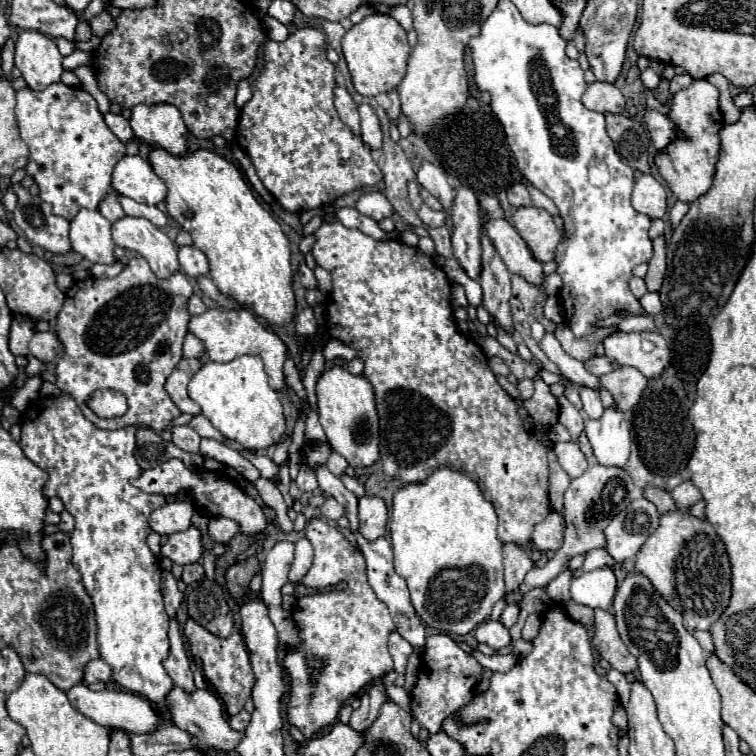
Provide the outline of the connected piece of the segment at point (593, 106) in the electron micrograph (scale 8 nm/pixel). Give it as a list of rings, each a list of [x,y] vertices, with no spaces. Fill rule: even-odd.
[[[594,82],[588,86],[588,90],[582,96],[582,104],[594,112],[612,112],[622,114],[624,112],[624,96],[622,92],[608,82]]]

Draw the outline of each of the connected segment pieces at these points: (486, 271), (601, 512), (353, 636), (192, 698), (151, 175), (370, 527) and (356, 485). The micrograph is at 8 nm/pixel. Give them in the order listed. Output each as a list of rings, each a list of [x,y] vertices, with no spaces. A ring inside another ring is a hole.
[[[486,232],[482,236],[482,274],[480,274],[478,282],[480,282],[482,290],[484,290],[484,308],[490,312],[490,316],[494,318],[498,328],[512,334],[514,326],[512,326],[512,314],[510,314],[510,272],[504,266],[500,254],[496,254],[496,248],[492,246]]]
[[[596,464],[596,466],[590,466],[580,478],[574,478],[570,482],[568,490],[564,492],[566,532],[564,532],[562,548],[554,554],[552,560],[546,562],[546,566],[532,568],[526,574],[526,580],[520,586],[520,590],[516,594],[508,594],[506,600],[512,604],[512,602],[518,602],[522,598],[522,594],[528,592],[530,588],[546,588],[548,582],[552,582],[560,572],[564,572],[568,568],[568,560],[572,556],[586,554],[594,548],[604,548],[606,546],[604,528],[618,512],[622,512],[632,502],[632,492],[634,492],[634,482],[628,476],[628,472],[622,468],[606,468],[606,466]]]
[[[310,520],[308,528],[306,528],[306,538],[312,542],[314,546],[314,562],[308,570],[308,574],[302,578],[304,586],[340,586],[338,590],[332,592],[318,592],[318,594],[308,594],[298,598],[296,608],[292,612],[292,620],[298,628],[298,636],[300,636],[300,644],[296,650],[290,650],[284,660],[282,666],[286,670],[286,676],[290,680],[290,694],[288,694],[288,720],[306,736],[312,738],[314,732],[318,732],[320,728],[332,724],[338,718],[338,712],[342,708],[342,704],[358,694],[362,688],[366,688],[370,682],[376,682],[378,678],[382,678],[386,672],[392,670],[392,658],[388,654],[388,634],[394,632],[394,622],[390,618],[388,606],[384,606],[384,602],[380,602],[374,594],[374,590],[368,586],[366,580],[366,562],[364,556],[360,554],[358,548],[354,548],[342,534],[338,528],[326,524],[324,520]],[[308,658],[316,658],[324,662],[324,668],[314,670],[308,668]]]
[[[174,688],[166,702],[170,704],[170,712],[172,712],[172,720],[178,728],[186,730],[188,734],[192,734],[202,746],[212,746],[224,752],[232,752],[238,742],[244,738],[244,732],[236,732],[230,728],[228,718],[224,718],[224,708],[220,698],[212,692],[212,690],[196,690],[192,694],[184,692],[182,688]]]
[[[124,156],[112,174],[112,188],[136,202],[158,206],[166,200],[166,184],[150,162],[140,156]]]
[[[380,496],[360,498],[358,516],[360,516],[360,532],[368,540],[376,540],[378,536],[384,536],[388,522],[388,508]]]
[[[342,474],[342,478],[340,478],[342,482],[344,482],[344,486],[350,490],[350,492],[354,492],[356,496],[364,496],[366,494],[366,490],[364,490],[364,486],[356,480],[356,478],[352,478],[352,476],[348,476],[348,474]]]

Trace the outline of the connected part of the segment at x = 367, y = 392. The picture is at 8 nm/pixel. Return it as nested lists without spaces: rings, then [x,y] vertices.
[[[334,366],[326,370],[316,384],[318,416],[334,452],[342,454],[354,468],[372,466],[378,460],[378,414],[374,404],[372,384],[364,376],[354,376],[348,370]]]

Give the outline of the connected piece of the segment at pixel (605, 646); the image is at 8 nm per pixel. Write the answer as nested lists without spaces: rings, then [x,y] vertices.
[[[594,610],[594,648],[602,658],[610,662],[612,668],[620,672],[632,672],[638,668],[636,658],[628,652],[624,646],[618,630],[616,630],[616,618],[608,610]]]

